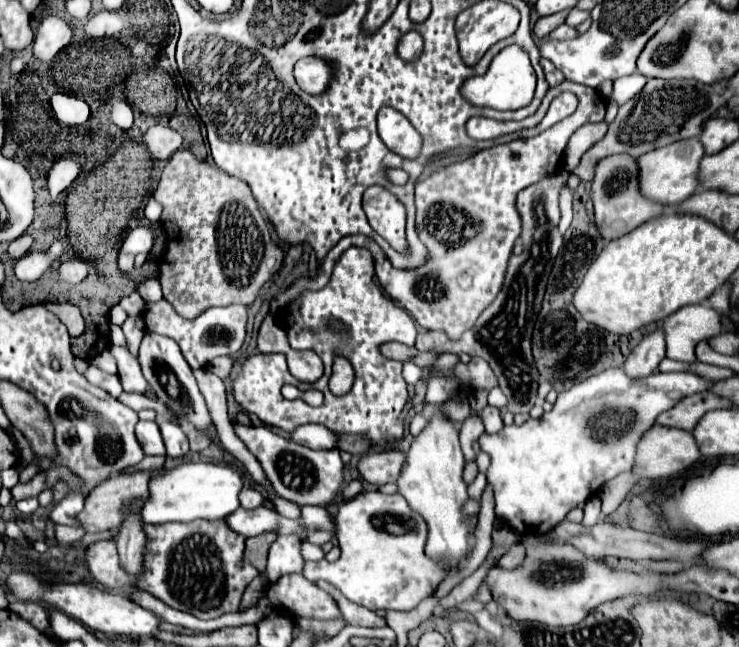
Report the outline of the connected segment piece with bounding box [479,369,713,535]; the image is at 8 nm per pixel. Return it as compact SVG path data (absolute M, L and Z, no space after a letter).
M605 369L599 375L589 377L583 383L559 393L553 409L543 413L539 419L529 419L523 425L503 427L499 433L483 433L479 437L481 451L491 457L487 469L487 483L493 489L495 515L505 519L519 535L543 535L553 525L565 519L565 515L577 505L585 503L601 485L617 477L619 473L631 471L635 459L635 447L641 435L655 423L657 415L671 409L677 401L687 395L707 391L711 379L693 373L653 373L643 379L629 379L623 369Z

